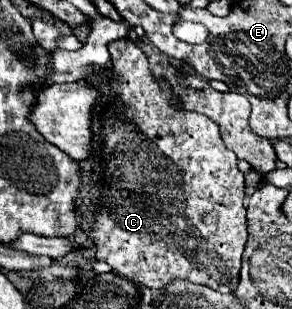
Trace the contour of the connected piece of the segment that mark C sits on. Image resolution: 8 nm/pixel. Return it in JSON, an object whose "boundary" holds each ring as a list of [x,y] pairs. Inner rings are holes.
{"boundary":[[[117,39],[109,43],[109,53],[113,61],[113,73],[115,77],[109,81],[111,89],[119,95],[115,101],[111,101],[109,109],[103,113],[103,167],[105,167],[105,179],[101,187],[101,211],[95,215],[95,225],[91,229],[91,239],[97,247],[97,261],[105,261],[117,275],[123,275],[127,279],[133,279],[145,287],[159,289],[165,287],[171,279],[187,279],[191,283],[207,285],[211,289],[217,289],[219,293],[233,293],[233,287],[239,285],[239,269],[241,269],[241,255],[247,243],[247,219],[245,219],[245,205],[243,205],[243,189],[245,179],[243,173],[237,169],[237,157],[233,151],[225,149],[221,143],[219,127],[205,115],[183,111],[177,107],[171,107],[173,93],[169,91],[167,83],[161,83],[153,79],[149,71],[149,63],[145,53],[129,39]]]}

